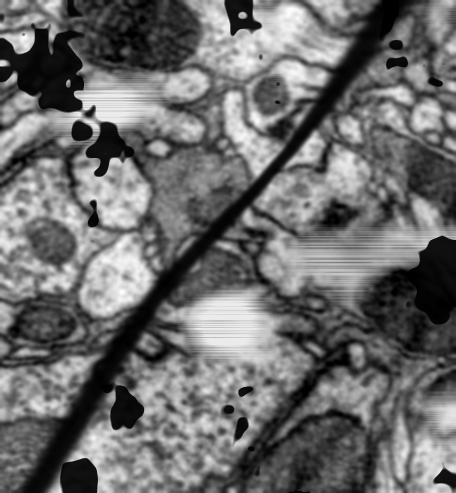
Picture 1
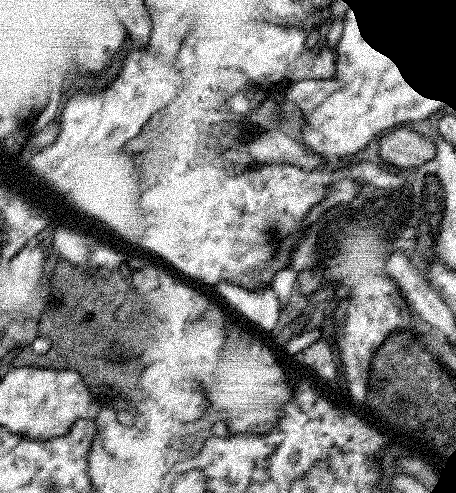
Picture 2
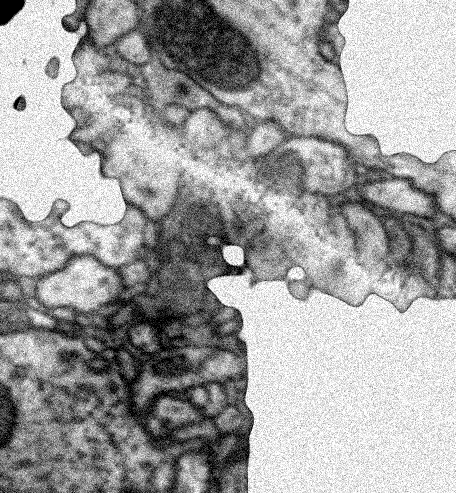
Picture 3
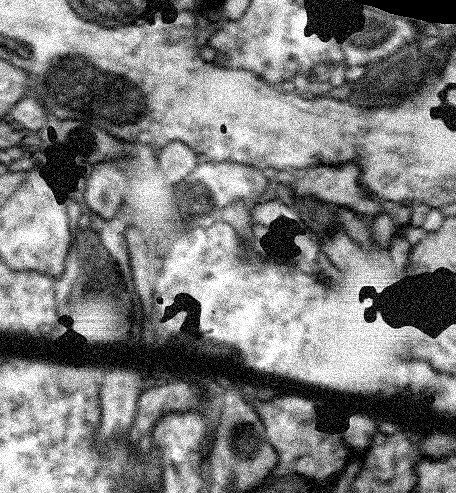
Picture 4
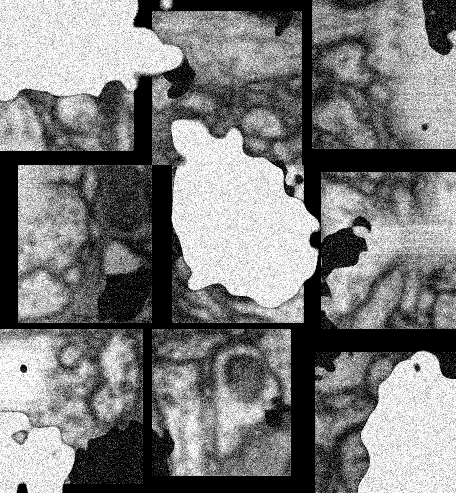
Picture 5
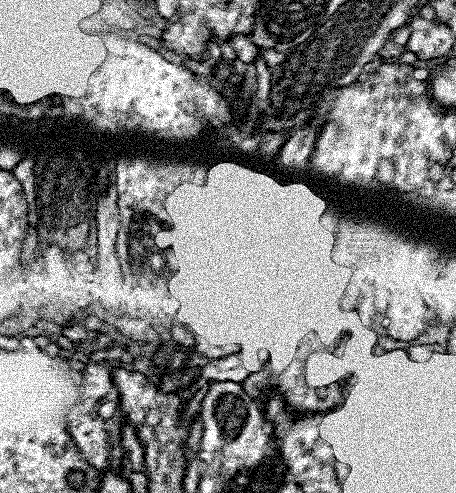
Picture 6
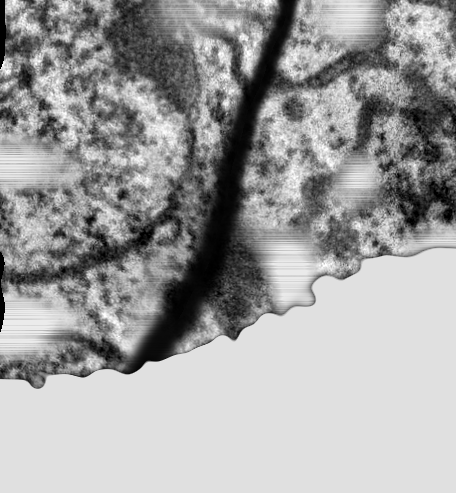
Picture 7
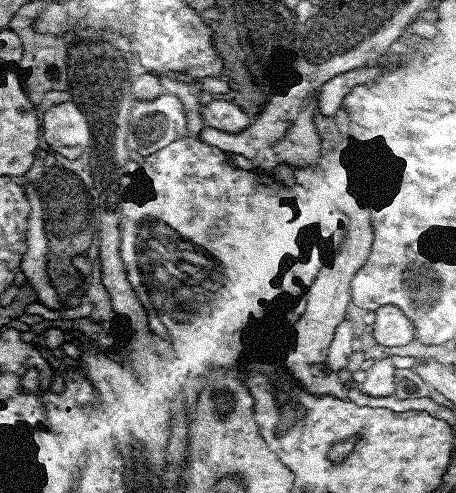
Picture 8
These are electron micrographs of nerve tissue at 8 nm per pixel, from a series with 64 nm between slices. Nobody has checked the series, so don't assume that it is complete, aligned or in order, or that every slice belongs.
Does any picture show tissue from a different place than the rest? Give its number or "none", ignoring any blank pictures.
7

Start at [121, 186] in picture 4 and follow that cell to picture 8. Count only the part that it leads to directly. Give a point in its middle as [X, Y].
[66, 130]

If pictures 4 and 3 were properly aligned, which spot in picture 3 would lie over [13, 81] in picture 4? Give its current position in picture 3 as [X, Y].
[135, 12]

